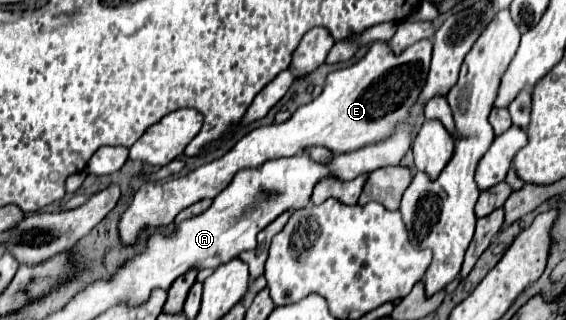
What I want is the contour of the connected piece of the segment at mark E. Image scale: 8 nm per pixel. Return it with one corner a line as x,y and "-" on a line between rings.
420,40
398,56
386,46
386,42
374,42
362,60
348,68
330,72
326,76
322,94
310,104
300,106
290,116
290,120
250,130
222,158
202,164
186,176
174,178
166,184
148,182
142,186
120,218
119,233
122,242
133,244
144,228
168,226
170,222
174,222
178,212
188,208
190,204
202,198
216,198
230,184
230,178
234,178
234,174
240,170
258,168
262,166
262,162
274,158
294,156
308,146
324,146
340,154
354,152
368,144
378,144
382,142
382,138
390,138
390,132
394,132
412,116
414,102
418,102
422,84
426,84
430,56
430,40

